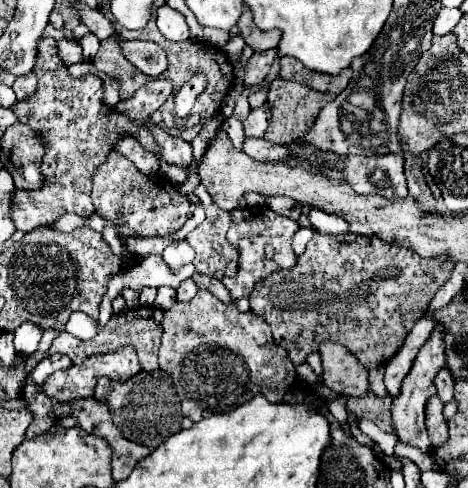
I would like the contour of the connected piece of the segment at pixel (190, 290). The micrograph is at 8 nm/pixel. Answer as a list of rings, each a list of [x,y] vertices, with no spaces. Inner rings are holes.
[[[184,280],[178,286],[178,302],[189,302],[196,296],[196,292],[198,292],[198,286],[194,284],[194,280]]]

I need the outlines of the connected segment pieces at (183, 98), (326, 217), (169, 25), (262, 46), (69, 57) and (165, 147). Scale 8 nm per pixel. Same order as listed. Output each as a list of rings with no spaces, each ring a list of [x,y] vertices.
[[[194,74],[178,92],[176,92],[176,98],[174,98],[174,104],[176,104],[176,116],[178,118],[186,118],[196,102],[196,98],[202,94],[206,86],[206,78],[204,74]]]
[[[310,210],[308,220],[310,220],[310,224],[318,232],[324,232],[324,234],[342,234],[342,232],[348,232],[348,224],[340,216],[326,214],[322,210]]]
[[[166,4],[158,8],[158,30],[166,40],[174,40],[174,42],[188,40],[190,36],[184,16]]]
[[[248,6],[242,12],[242,18],[238,22],[240,30],[242,30],[242,38],[244,42],[254,50],[254,52],[264,52],[270,48],[278,48],[280,44],[280,30],[272,30],[272,32],[262,32],[254,26],[252,20],[252,12],[248,10]]]
[[[60,40],[58,42],[58,56],[62,60],[64,66],[70,66],[70,64],[76,64],[76,62],[82,62],[82,46],[74,40]]]
[[[146,120],[146,128],[154,134],[156,142],[162,146],[162,152],[158,154],[158,158],[166,160],[168,164],[182,166],[182,168],[190,166],[190,162],[192,162],[192,146],[186,140],[182,140],[178,136],[170,136],[166,130],[162,130],[160,126],[156,126],[156,124],[152,124],[148,120]]]

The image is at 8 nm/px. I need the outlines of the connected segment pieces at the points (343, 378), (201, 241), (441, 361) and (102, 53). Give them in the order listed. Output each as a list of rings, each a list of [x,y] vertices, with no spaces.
[[[324,342],[320,346],[320,356],[324,364],[322,382],[330,390],[356,398],[362,398],[370,392],[368,370],[344,346],[336,342]]]
[[[212,204],[206,208],[206,220],[186,236],[186,242],[196,252],[194,266],[198,272],[214,278],[236,274],[238,250],[226,240],[230,220],[230,212]]]
[[[438,324],[438,326],[434,326],[428,342],[420,348],[410,374],[404,378],[400,396],[396,396],[392,400],[392,420],[394,420],[394,428],[398,432],[398,440],[416,446],[422,452],[432,452],[432,444],[428,440],[426,424],[424,424],[424,406],[426,406],[426,400],[436,394],[434,378],[436,378],[438,370],[442,370],[446,366],[446,352],[444,350],[446,350],[446,344],[444,344],[444,326]]]
[[[114,38],[100,42],[100,50],[94,58],[94,66],[96,70],[110,76],[112,80],[118,80],[120,84],[118,94],[122,100],[130,98],[140,86],[144,86],[148,80],[151,80],[145,74],[140,74],[140,70],[136,70],[128,60],[124,60],[124,54],[118,48],[118,42]]]

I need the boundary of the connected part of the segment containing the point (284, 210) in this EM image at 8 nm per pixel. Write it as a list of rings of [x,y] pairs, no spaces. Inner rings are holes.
[[[268,196],[266,198],[266,204],[276,212],[276,214],[284,214],[286,218],[292,218],[292,220],[298,220],[300,218],[300,210],[302,210],[302,204],[294,202],[292,198],[282,198],[282,196]]]

